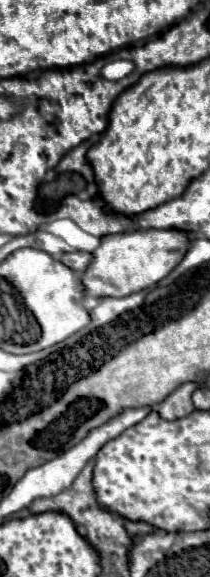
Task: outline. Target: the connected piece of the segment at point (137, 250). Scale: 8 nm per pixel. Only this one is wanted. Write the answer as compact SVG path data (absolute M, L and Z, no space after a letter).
M133 230L103 236L99 248L93 252L91 264L81 276L85 294L93 298L123 298L155 286L181 262L189 244L191 242L187 240L187 234L177 230Z

